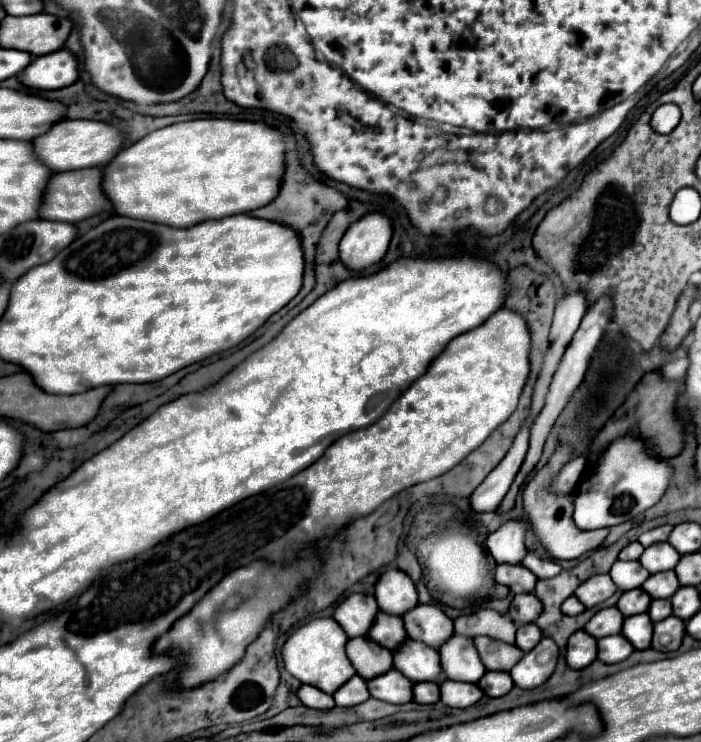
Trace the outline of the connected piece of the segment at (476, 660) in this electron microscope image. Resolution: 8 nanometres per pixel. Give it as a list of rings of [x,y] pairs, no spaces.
[[[453,634],[439,648],[439,656],[443,672],[449,680],[477,684],[481,676],[487,672],[485,666],[481,666],[481,658],[473,646],[473,640],[467,636]]]

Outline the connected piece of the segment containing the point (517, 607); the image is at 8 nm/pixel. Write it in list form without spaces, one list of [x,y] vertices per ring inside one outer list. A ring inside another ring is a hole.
[[[517,594],[509,608],[511,620],[519,626],[535,622],[539,614],[541,614],[541,602],[535,594]]]

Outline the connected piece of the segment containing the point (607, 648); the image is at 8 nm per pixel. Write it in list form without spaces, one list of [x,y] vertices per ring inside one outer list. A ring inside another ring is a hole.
[[[615,634],[615,636],[605,636],[605,638],[599,638],[599,660],[605,662],[605,664],[617,664],[617,662],[623,662],[635,648],[633,644],[627,642],[625,636],[621,634]]]

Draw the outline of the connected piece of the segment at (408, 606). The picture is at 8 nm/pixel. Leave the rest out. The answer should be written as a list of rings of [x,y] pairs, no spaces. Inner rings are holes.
[[[389,568],[375,584],[375,598],[381,610],[397,616],[403,616],[419,604],[417,590],[411,578],[405,572],[393,568]]]

